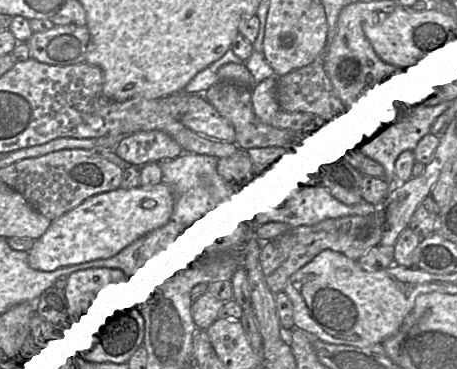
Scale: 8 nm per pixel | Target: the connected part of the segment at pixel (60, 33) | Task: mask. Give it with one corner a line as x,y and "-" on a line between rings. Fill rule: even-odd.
54,26
46,32
35,32
26,42
30,57
54,66
85,63
90,33
85,26

